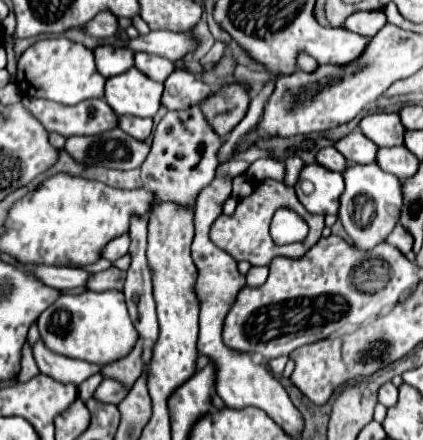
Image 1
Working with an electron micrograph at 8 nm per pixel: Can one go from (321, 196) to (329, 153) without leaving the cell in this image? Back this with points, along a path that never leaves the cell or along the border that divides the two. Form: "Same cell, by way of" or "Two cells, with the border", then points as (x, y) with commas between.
Two cells, with the border (316, 163), (321, 164), (321, 166), (324, 166), (327, 170), (330, 170), (331, 172), (342, 173)

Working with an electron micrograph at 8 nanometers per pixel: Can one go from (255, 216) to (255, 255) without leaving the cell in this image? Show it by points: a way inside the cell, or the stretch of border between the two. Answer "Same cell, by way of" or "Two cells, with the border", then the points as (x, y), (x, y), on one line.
Same cell, by way of (254, 236)

